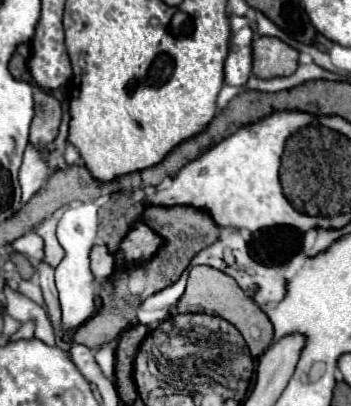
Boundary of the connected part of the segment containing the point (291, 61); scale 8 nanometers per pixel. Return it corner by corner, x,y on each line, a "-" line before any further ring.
260,36
252,44
252,74
270,80
290,76
298,68
298,52
278,38

